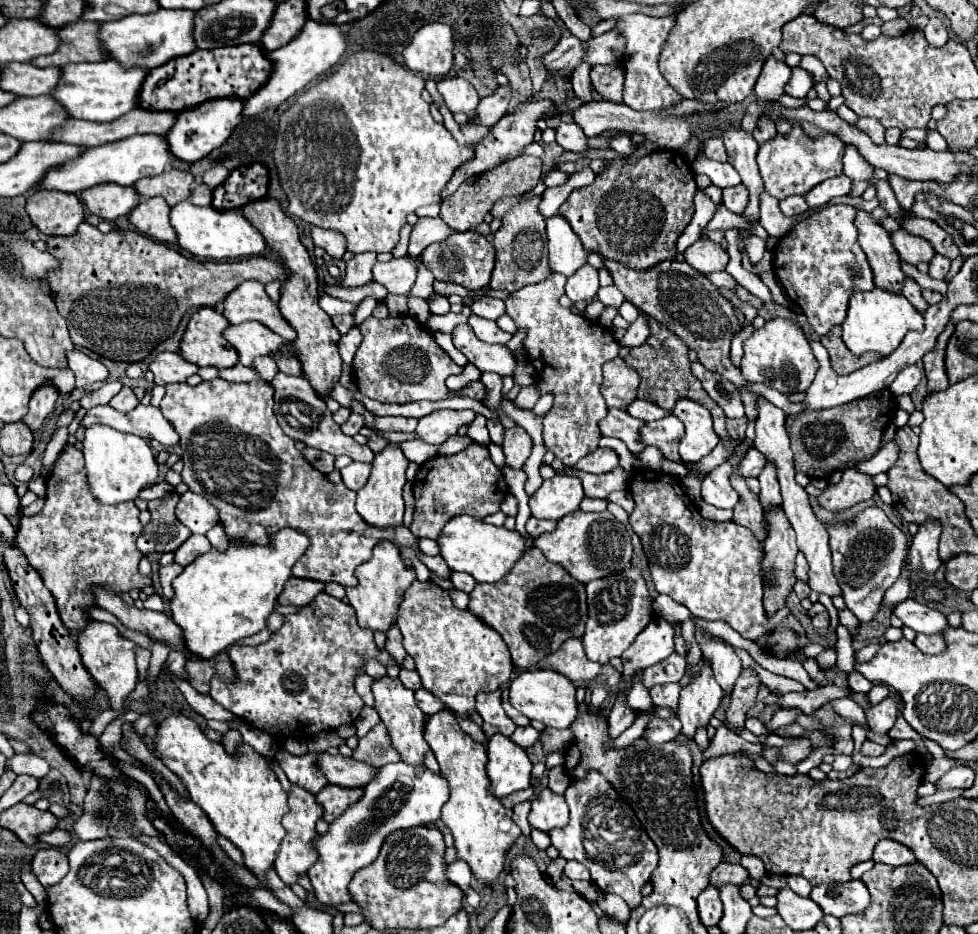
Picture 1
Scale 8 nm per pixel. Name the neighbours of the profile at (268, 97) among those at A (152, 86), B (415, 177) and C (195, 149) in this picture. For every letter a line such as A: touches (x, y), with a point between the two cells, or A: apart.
A: touches (266, 81)
B: touches (317, 79)
C: touches (242, 109)

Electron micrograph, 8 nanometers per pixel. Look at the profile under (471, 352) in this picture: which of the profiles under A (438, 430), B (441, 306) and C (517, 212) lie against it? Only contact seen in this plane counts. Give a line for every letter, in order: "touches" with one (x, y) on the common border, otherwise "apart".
A: apart
B: apart
C: apart

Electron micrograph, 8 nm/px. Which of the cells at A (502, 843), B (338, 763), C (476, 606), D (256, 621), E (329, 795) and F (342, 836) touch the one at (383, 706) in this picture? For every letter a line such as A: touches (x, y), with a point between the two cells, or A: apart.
A: touches (425, 738)
B: apart
C: apart
D: apart
E: apart
F: touches (411, 764)

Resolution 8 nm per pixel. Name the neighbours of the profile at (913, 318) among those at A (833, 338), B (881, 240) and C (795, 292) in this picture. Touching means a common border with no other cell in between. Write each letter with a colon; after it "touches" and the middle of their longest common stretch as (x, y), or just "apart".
A: touches (852, 351)
B: touches (888, 290)
C: touches (849, 300)

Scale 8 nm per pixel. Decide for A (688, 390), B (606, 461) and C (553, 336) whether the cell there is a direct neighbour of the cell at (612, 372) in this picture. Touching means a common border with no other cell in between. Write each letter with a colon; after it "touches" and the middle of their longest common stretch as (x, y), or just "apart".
A: touches (637, 373)
B: apart
C: touches (602, 380)

